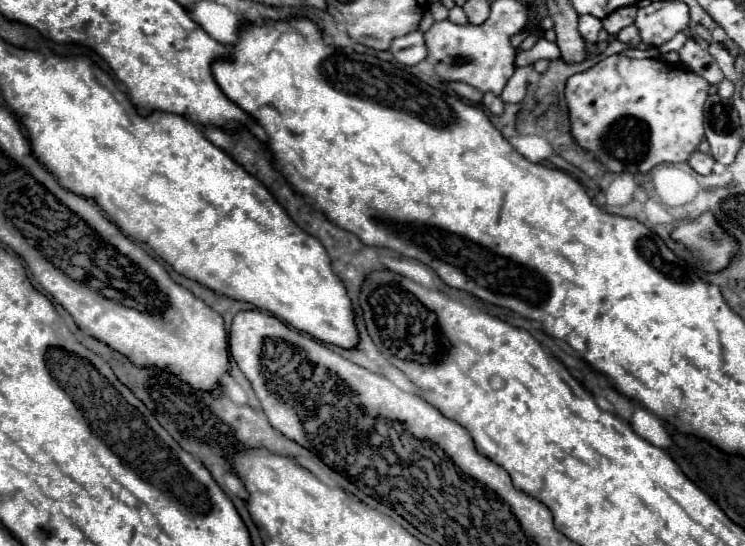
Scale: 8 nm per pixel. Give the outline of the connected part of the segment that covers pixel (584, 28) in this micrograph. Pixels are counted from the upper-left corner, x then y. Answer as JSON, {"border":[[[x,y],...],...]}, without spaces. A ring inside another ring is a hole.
{"border":[[[589,14],[587,16],[579,16],[579,32],[581,32],[585,42],[595,44],[599,30],[601,30],[601,20],[599,18],[589,16]]]}

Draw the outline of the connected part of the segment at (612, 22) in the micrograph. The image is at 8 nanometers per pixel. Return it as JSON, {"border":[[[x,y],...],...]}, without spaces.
{"border":[[[625,6],[625,8],[619,8],[617,12],[609,14],[607,18],[603,18],[603,28],[609,32],[609,34],[617,34],[619,30],[623,30],[625,26],[633,24],[635,22],[635,14],[637,14],[637,6]]]}

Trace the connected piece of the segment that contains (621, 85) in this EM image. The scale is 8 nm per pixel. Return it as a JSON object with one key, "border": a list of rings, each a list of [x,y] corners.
{"border":[[[613,54],[583,74],[575,74],[565,82],[565,102],[569,108],[571,136],[589,152],[605,170],[621,174],[647,174],[661,162],[687,162],[697,146],[705,140],[703,104],[707,100],[709,82],[691,70],[667,64],[661,58],[629,58]]]}

